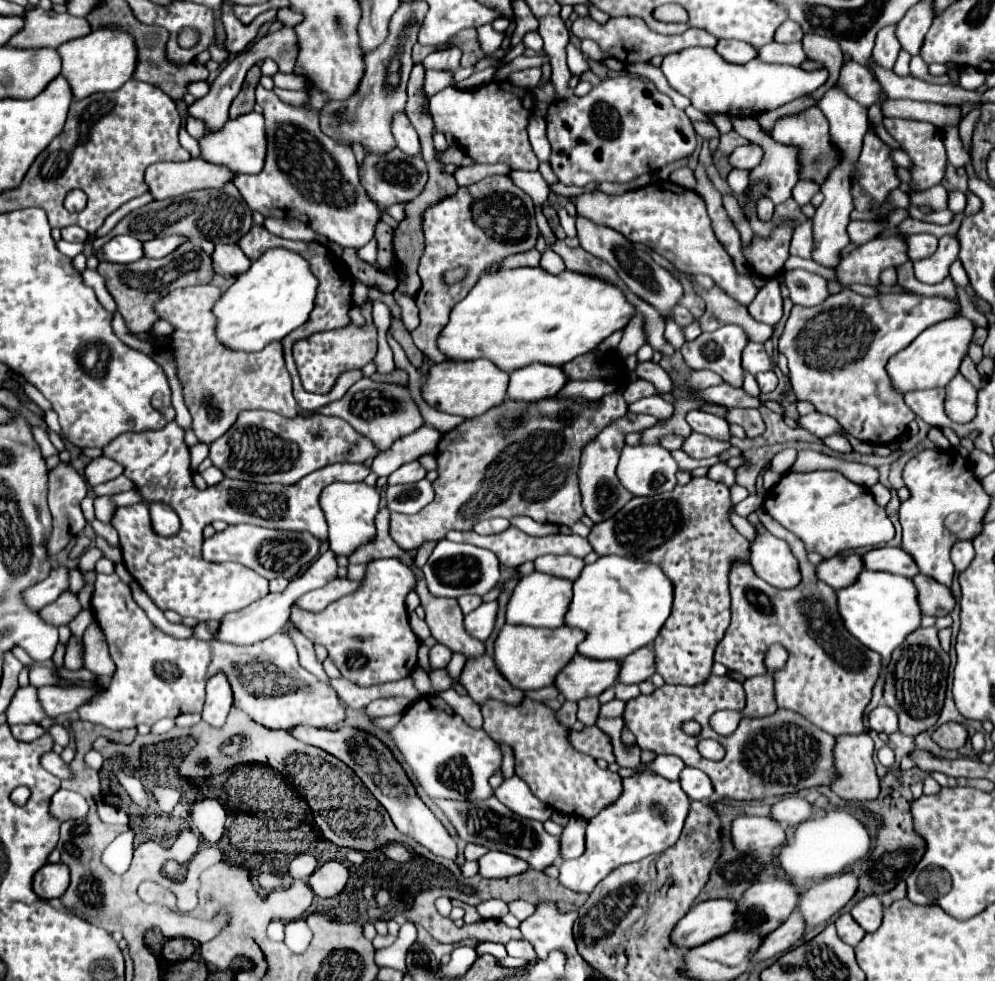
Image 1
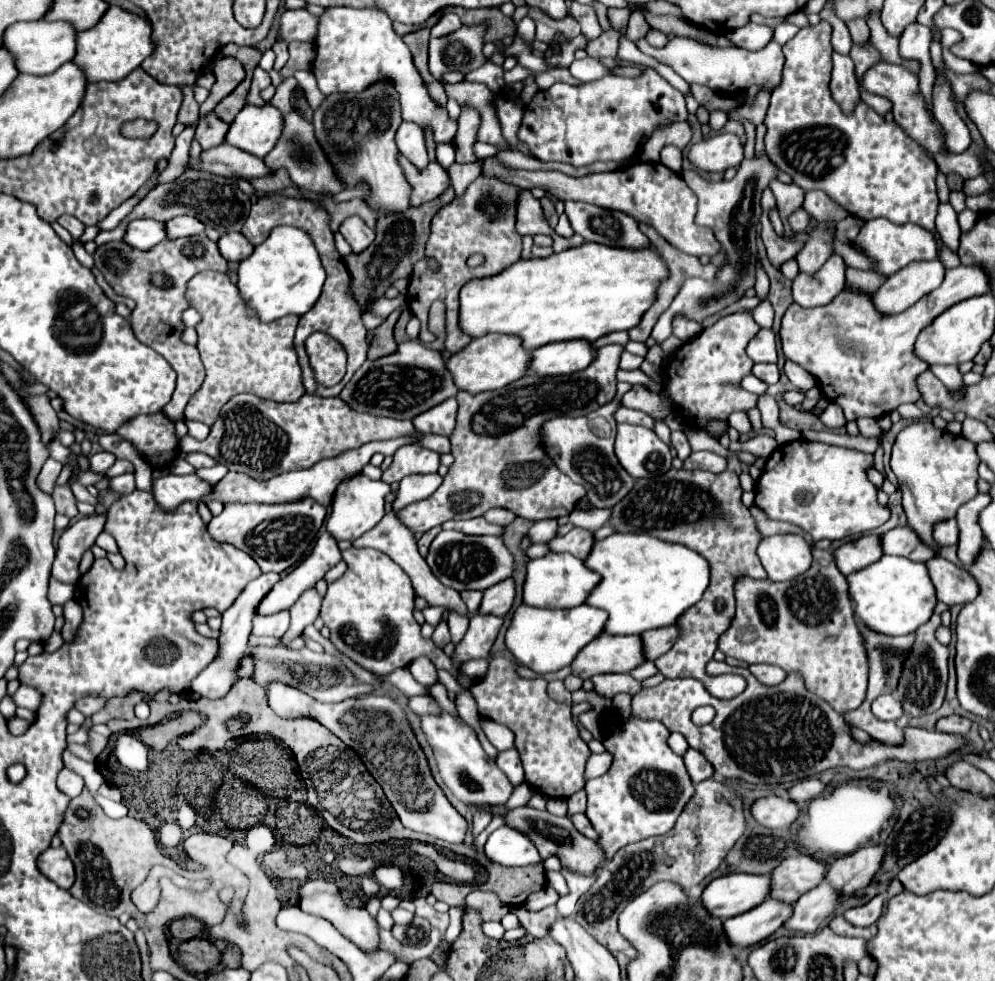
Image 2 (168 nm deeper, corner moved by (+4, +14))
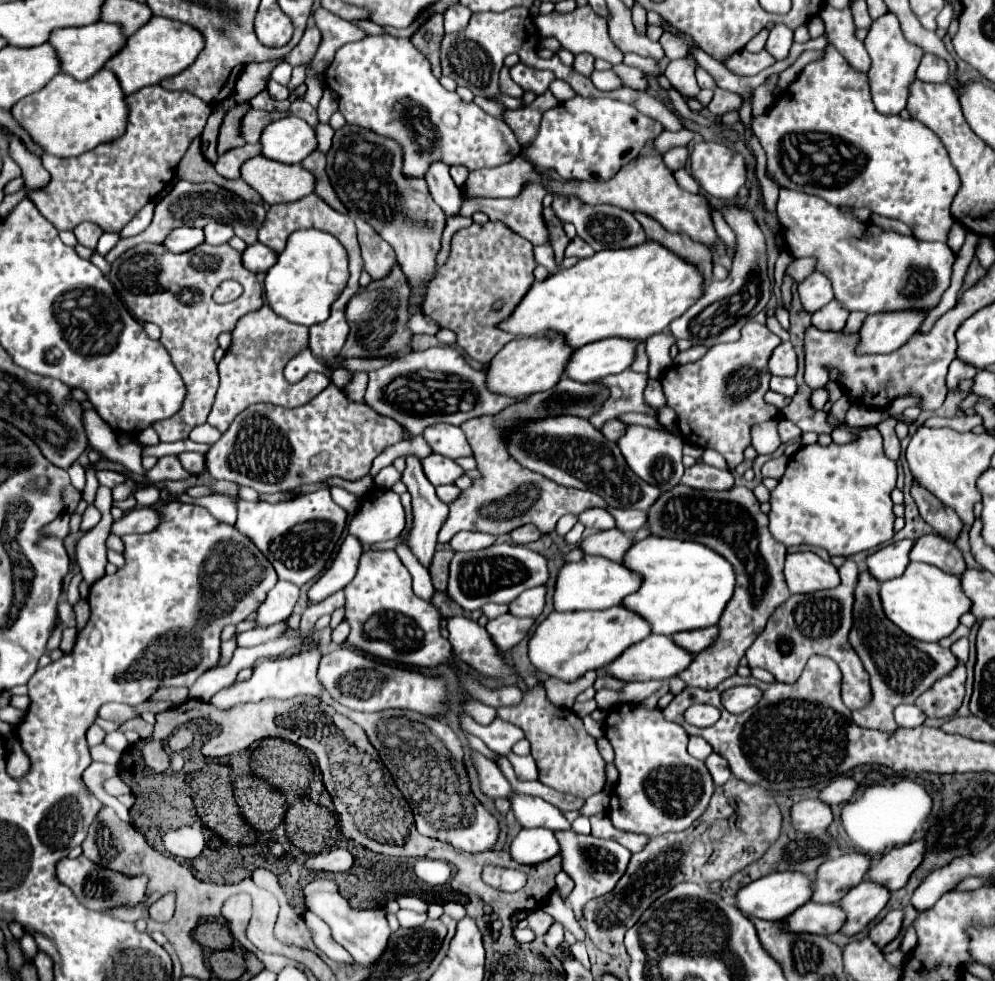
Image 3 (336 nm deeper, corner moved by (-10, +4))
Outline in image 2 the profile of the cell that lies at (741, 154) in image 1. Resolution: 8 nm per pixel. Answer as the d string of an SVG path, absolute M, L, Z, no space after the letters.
M719 134L707 140L701 140L689 148L689 162L695 170L705 174L725 172L727 168L739 166L743 160L743 144L735 134Z

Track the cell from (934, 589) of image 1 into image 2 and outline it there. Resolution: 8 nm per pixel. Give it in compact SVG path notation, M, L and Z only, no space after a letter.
M935 556L933 560L927 562L927 568L933 580L933 586L937 590L937 598L941 602L949 606L955 606L955 604L963 606L977 598L979 586L963 566L955 566L953 562L941 556Z

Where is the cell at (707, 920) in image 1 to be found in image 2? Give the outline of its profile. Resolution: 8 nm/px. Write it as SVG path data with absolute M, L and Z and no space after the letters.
M729 874L715 878L703 892L703 904L717 918L731 918L759 906L771 892L769 874Z

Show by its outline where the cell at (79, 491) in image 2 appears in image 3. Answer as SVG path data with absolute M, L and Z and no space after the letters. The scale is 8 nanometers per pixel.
M73 462L69 468L67 468L69 476L71 476L71 484L81 492L85 488L85 468L79 464L79 462Z

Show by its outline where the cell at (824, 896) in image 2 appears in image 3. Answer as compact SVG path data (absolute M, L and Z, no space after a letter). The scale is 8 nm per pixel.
M865 880L859 886L855 886L853 890L849 890L847 896L843 896L841 902L837 904L837 906L843 906L843 910L847 914L847 922L843 922L839 932L853 936L853 934L865 930L865 926L885 908L889 896L891 894L885 886L865 882Z

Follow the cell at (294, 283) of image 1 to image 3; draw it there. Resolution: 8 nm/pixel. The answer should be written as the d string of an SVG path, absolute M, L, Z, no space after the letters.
M315 228L297 230L289 236L285 250L279 254L275 266L271 266L265 276L265 300L271 310L275 310L275 314L287 318L289 322L319 324L329 318L331 304L339 298L347 280L347 252L337 242L337 238Z

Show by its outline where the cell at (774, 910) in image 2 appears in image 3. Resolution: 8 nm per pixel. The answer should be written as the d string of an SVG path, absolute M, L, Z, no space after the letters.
M807 902L789 914L783 924L789 932L809 932L809 934L833 934L845 922L845 914L835 904L815 904Z

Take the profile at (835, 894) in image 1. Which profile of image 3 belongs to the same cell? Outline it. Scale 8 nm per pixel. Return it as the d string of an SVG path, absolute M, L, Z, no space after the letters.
M923 840L893 848L879 862L871 864L871 870L867 872L867 880L883 882L883 886L887 886L891 892L903 888L911 872L921 864L923 850L925 850Z

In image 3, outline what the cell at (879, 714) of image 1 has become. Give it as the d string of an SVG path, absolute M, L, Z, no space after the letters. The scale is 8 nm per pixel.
M897 706L895 708L895 722L899 728L915 728L925 722L925 714L917 706Z

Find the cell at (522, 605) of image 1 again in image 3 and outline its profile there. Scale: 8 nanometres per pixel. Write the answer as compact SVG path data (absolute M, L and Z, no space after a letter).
M585 556L581 562L565 564L555 582L553 608L557 612L575 612L575 610L607 610L621 604L621 600L635 592L641 584L639 574L623 568L617 562L611 562L601 556Z

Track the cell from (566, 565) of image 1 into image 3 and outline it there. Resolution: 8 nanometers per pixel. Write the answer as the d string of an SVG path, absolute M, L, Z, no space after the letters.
M613 528L613 530L603 530L603 532L583 538L579 548L585 554L595 554L595 556L603 556L603 558L611 558L615 562L621 562L623 554L629 550L631 544L633 544L631 536Z

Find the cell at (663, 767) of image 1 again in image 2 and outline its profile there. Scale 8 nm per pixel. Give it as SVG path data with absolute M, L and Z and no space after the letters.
M673 732L671 736L669 736L669 746L677 752L677 754L685 754L687 752L687 748L689 748L689 744L687 744L687 740L685 740L685 736L683 734L679 734L679 732Z

